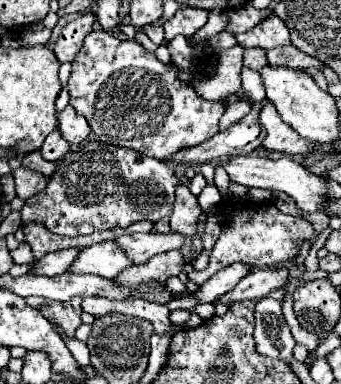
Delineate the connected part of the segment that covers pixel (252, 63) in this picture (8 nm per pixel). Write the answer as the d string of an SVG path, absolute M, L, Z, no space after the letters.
M244 48L244 66L252 70L260 70L268 64L266 52L262 48Z

